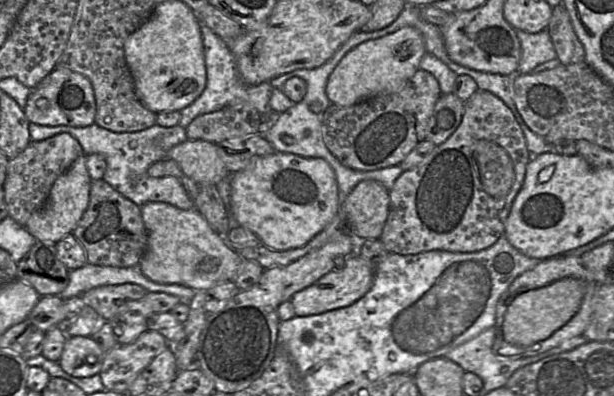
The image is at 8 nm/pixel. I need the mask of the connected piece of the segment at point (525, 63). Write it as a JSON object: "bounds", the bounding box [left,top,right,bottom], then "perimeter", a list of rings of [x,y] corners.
{"bounds":[515,29,557,74],"perimeter":[[[547,29],[537,33],[515,30],[521,45],[517,74],[531,73],[539,64],[556,59],[557,54]]]}

